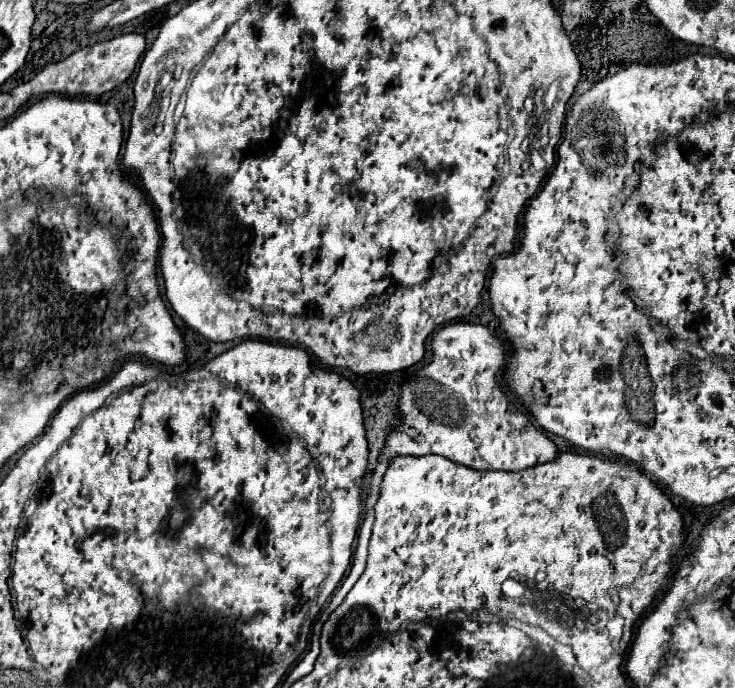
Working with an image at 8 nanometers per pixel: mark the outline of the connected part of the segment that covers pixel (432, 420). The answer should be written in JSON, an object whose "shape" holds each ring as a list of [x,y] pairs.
{"shape":[[[453,323],[441,327],[431,339],[431,363],[423,365],[409,381],[401,385],[399,395],[399,425],[389,431],[381,457],[371,473],[369,495],[365,501],[365,517],[359,529],[357,547],[353,555],[353,567],[349,577],[331,597],[331,603],[323,611],[327,617],[351,591],[367,561],[367,543],[373,525],[373,505],[379,497],[379,483],[389,461],[395,455],[427,455],[437,453],[477,471],[521,471],[539,463],[553,461],[557,457],[555,443],[533,427],[531,417],[517,405],[509,405],[499,383],[499,371],[505,361],[503,343],[489,333],[483,325]]]}

